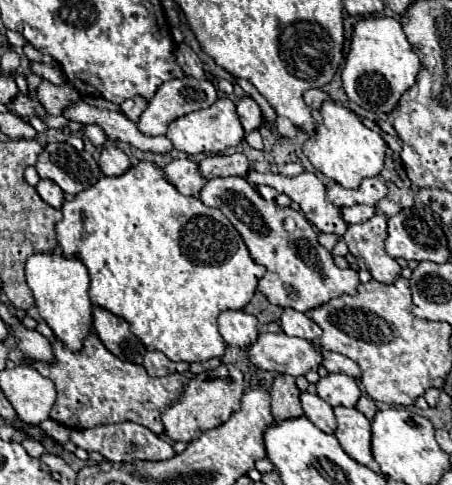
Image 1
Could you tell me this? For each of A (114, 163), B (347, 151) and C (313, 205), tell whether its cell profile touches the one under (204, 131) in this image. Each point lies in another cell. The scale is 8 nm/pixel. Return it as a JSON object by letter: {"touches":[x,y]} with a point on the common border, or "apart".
{"A":"apart","B":"apart","C":"apart"}

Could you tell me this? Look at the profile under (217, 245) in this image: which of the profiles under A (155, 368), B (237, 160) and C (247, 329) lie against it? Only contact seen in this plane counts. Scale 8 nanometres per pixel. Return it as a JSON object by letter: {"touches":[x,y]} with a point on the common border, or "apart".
{"A":{"touches":[167,357]},"B":"apart","C":{"touches":[217,322]}}

